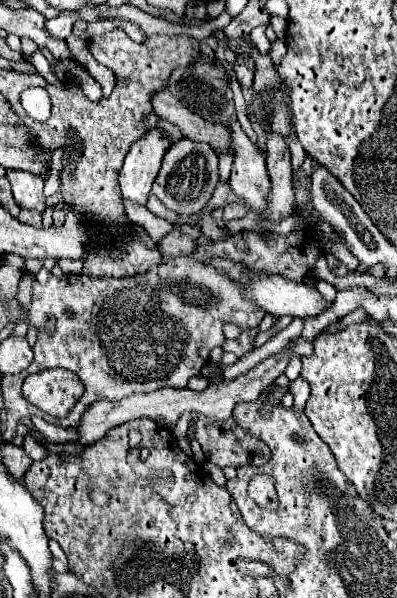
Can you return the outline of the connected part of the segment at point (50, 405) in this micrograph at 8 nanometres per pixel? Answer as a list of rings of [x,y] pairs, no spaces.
[[[42,370],[30,374],[22,386],[24,398],[45,413],[64,418],[84,392],[80,378],[68,370]]]

